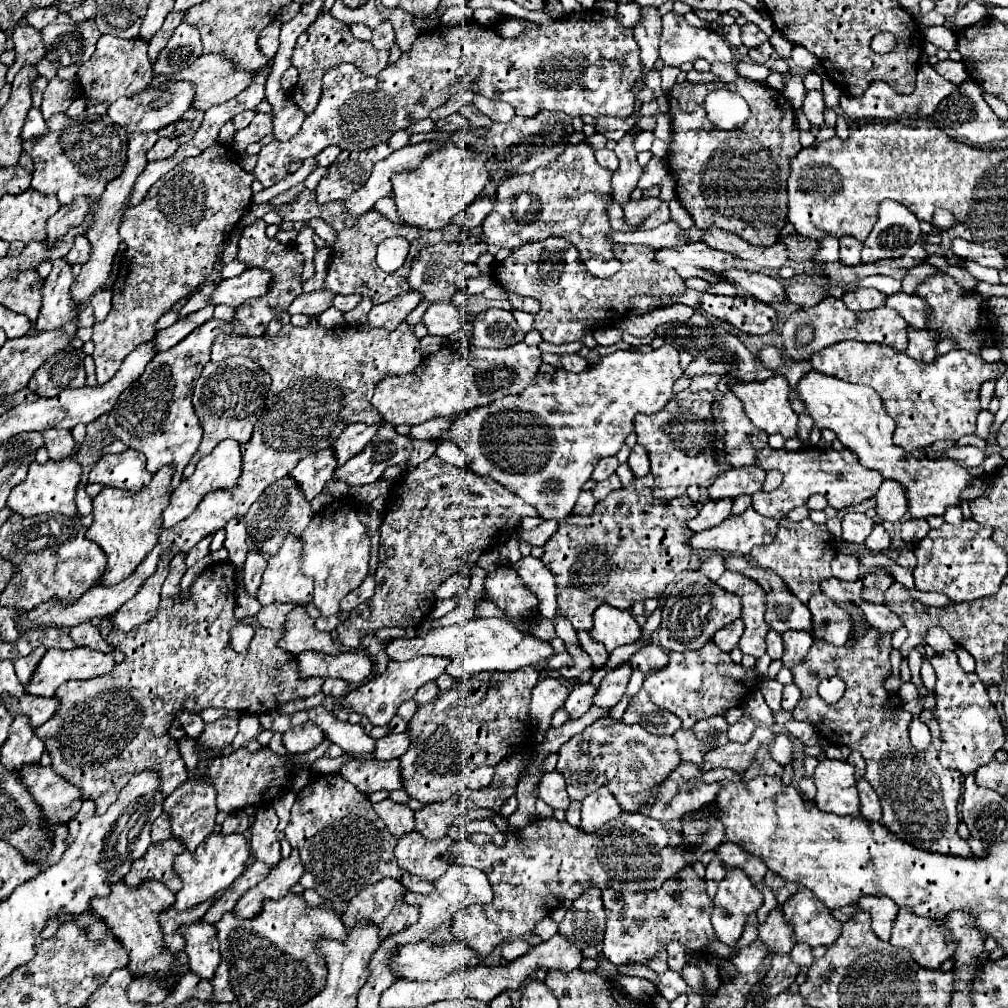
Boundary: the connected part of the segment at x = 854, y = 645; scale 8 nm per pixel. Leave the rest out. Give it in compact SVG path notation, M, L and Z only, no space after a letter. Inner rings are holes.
M869 627L869 631L859 641L853 639L853 641L849 641L849 645L843 645L843 647L833 647L832 644L825 641L815 640L809 653L807 653L807 657L791 669L791 673L795 677L795 685L801 689L801 701L793 709L793 717L797 721L809 721L819 731L819 735L827 737L831 743L847 745L851 749L857 749L863 755L863 759L867 763L865 779L871 783L871 787L881 797L881 805L883 805L883 819L881 821L887 829L891 829L899 837L907 839L917 849L961 855L961 857L969 855L971 849L969 849L967 841L957 835L957 825L959 825L957 801L961 795L961 773L957 773L955 769L945 769L937 761L937 751L941 747L941 731L939 731L939 723L933 719L931 711L925 709L919 715L919 719L931 729L931 735L933 735L931 747L927 751L917 751L911 745L911 741L907 737L907 727L909 727L913 715L901 707L901 703L899 703L901 699L897 693L889 693L883 687L883 679L891 673L889 651L891 651L891 635L881 635L873 627ZM833 675L843 679L847 689L845 689L845 695L835 705L827 705L819 697L817 685L825 677L833 677Z

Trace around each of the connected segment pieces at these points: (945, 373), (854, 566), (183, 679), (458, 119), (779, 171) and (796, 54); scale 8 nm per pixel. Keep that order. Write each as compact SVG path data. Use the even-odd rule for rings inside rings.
M839 341L829 345L811 357L813 369L843 379L847 383L859 383L873 388L889 409L895 421L893 443L907 453L917 451L935 441L959 441L975 431L975 419L981 411L979 389L987 379L999 379L1005 371L1005 363L987 363L979 355L953 349L939 355L933 363L913 361L907 353L897 351L893 345L863 343L863 341Z
M839 553L831 561L831 569L833 569L833 577L843 579L843 581L857 581L861 577L861 573L859 573L859 559L853 557L853 555Z
M215 563L191 585L189 599L161 599L159 611L149 623L133 627L123 635L113 631L111 617L101 621L102 637L125 653L125 661L117 663L105 677L67 681L61 685L55 693L61 699L59 711L35 729L51 755L53 771L67 781L69 777L69 783L81 789L83 799L93 799L97 815L107 811L129 777L141 769L161 771L163 795L173 793L173 789L185 781L187 769L177 741L167 737L175 711L187 709L199 713L207 707L223 707L249 715L263 715L289 701L321 693L323 677L309 677L303 681L297 657L279 649L277 641L285 629L273 631L253 625L255 635L249 649L237 653L231 647L231 627L243 625L243 619L235 619L235 605L235 567L231 563ZM63 757L69 757L69 761L64 761Z
M453 113L447 119L437 121L437 131L453 133L453 131L461 131L461 129L469 129L469 121L465 117L461 117L461 113Z
M739 77L729 85L729 89L743 95L751 107L751 117L743 125L743 131L725 133L711 127L703 109L705 95L719 87L727 89L725 83L683 83L673 85L669 91L673 143L667 159L673 177L677 173L677 197L691 213L697 227L707 229L715 225L753 245L773 245L787 223L785 185L791 171L791 159L801 149L800 132L795 127L795 111L783 93L765 83ZM757 207L773 211L741 211Z
M795 45L795 47L793 47L793 51L791 51L791 61L793 61L797 67L805 69L805 71L813 71L813 69L819 65L819 59L817 59L813 53L809 53L805 47L801 47L801 45Z

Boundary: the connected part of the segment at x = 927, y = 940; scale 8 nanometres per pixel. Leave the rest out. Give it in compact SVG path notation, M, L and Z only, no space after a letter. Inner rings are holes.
M899 909L889 943L907 949L921 967L939 969L955 951L943 941L943 927L925 917L913 917L909 909Z

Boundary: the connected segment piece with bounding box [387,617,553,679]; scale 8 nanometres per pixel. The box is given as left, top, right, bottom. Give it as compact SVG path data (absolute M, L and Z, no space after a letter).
M471 619L463 625L437 627L425 637L413 639L393 639L387 643L387 655L393 661L407 661L415 655L437 655L449 657L451 663L447 673L455 679L471 677L479 671L515 671L527 665L535 665L543 659L553 657L553 647L549 641L541 641L531 633L515 629L507 619Z

